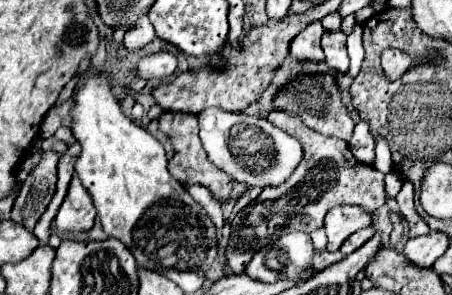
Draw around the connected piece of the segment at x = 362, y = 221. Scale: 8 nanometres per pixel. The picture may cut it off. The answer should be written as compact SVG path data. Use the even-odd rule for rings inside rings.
M334 206L324 218L324 230L328 236L328 250L336 252L344 240L364 226L374 222L374 214L360 210L360 206Z

